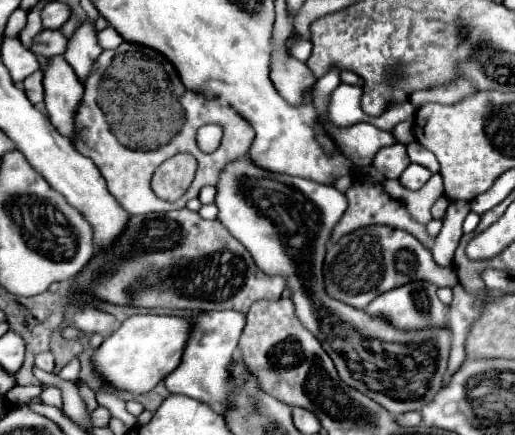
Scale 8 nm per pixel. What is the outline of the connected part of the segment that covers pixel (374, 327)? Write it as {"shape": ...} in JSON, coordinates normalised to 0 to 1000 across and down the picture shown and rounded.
{"shape":[[[472,361],[433,389],[417,471],[425,476],[425,508],[480,568],[499,614],[518,623],[518,632],[550,632],[557,641],[573,724],[639,811],[666,880],[709,903],[763,954],[814,945],[845,913],[868,853],[876,802],[876,761],[868,752],[775,761],[740,729],[643,687],[627,660],[635,549],[643,545],[643,522],[658,513],[674,480],[674,453],[662,439],[604,411],[522,398]]]}

